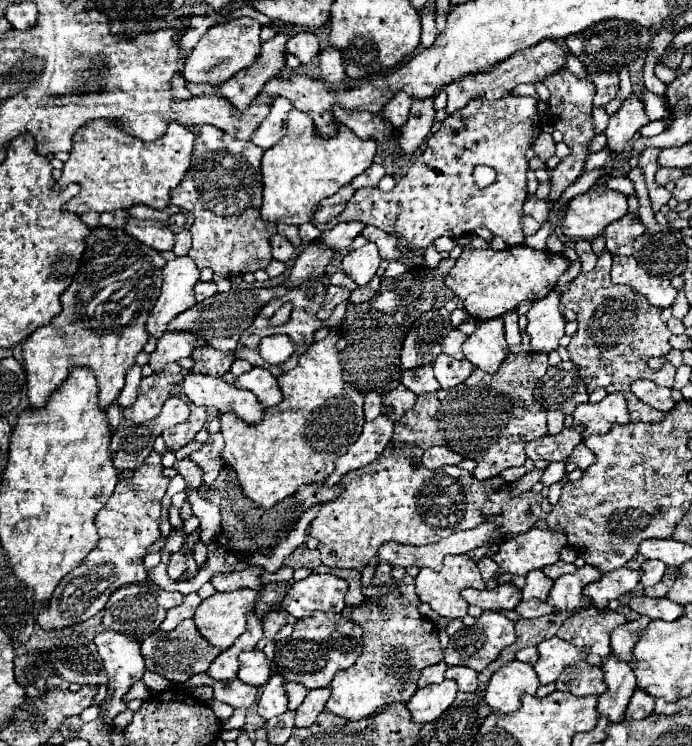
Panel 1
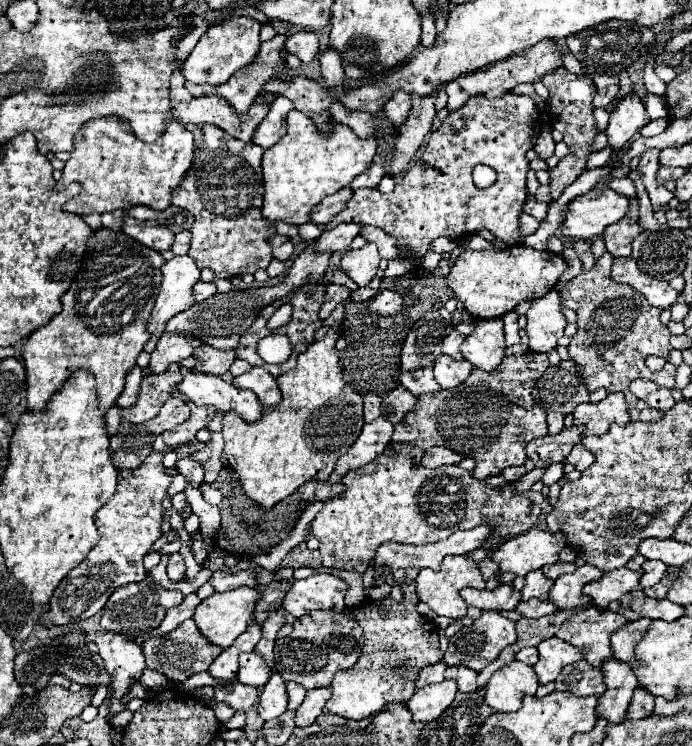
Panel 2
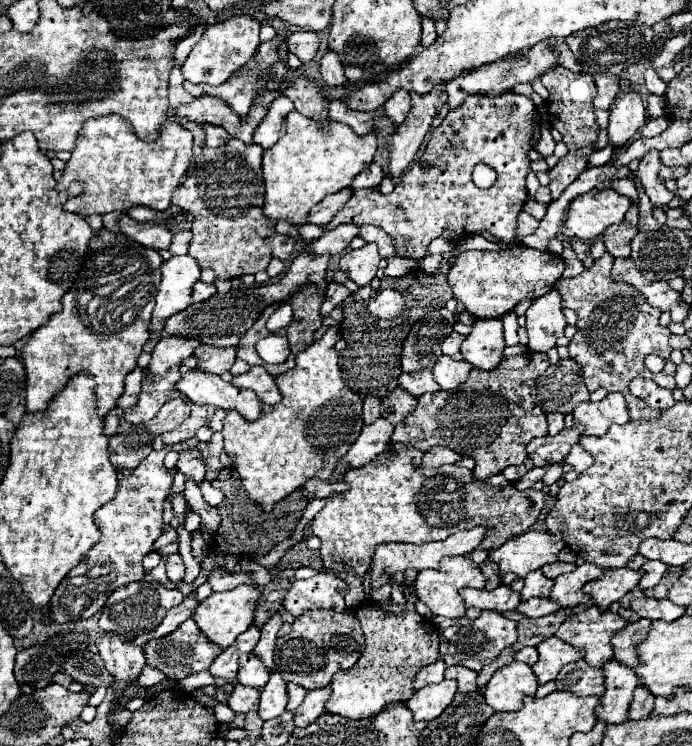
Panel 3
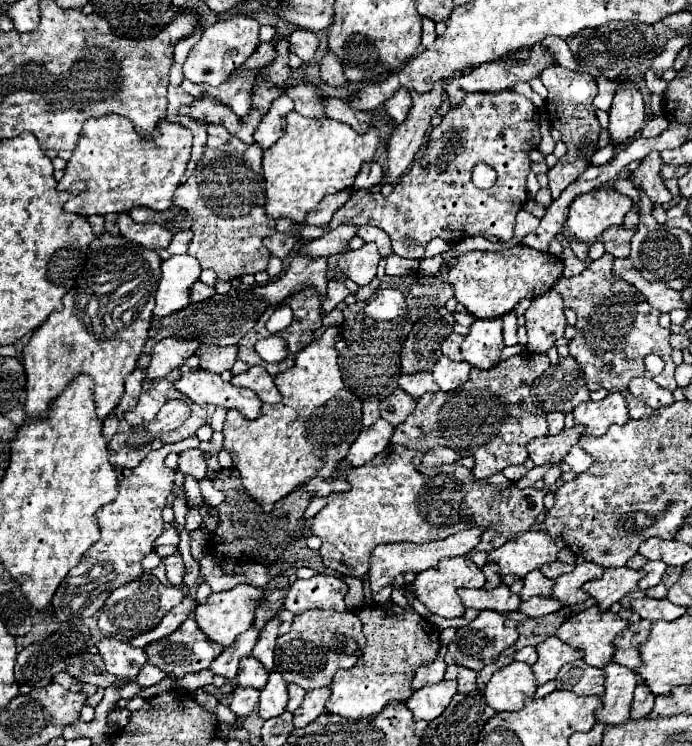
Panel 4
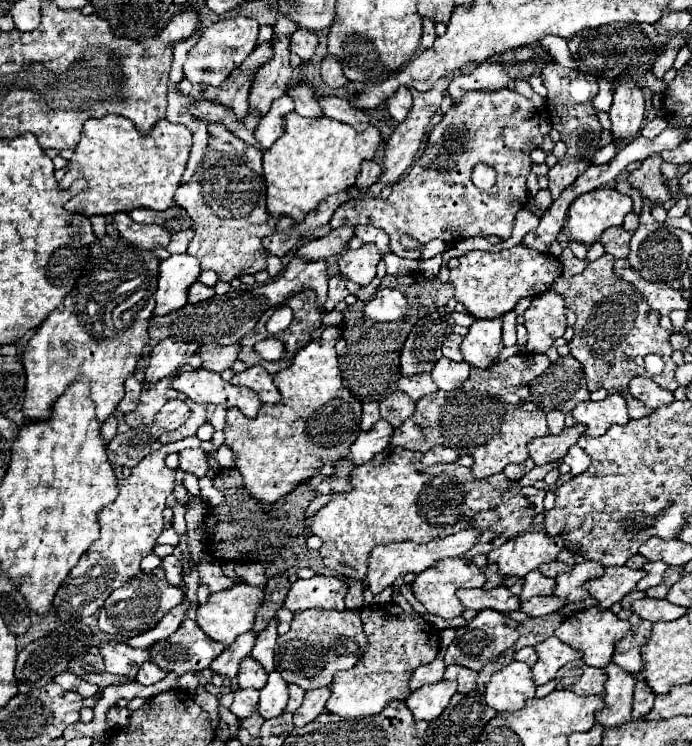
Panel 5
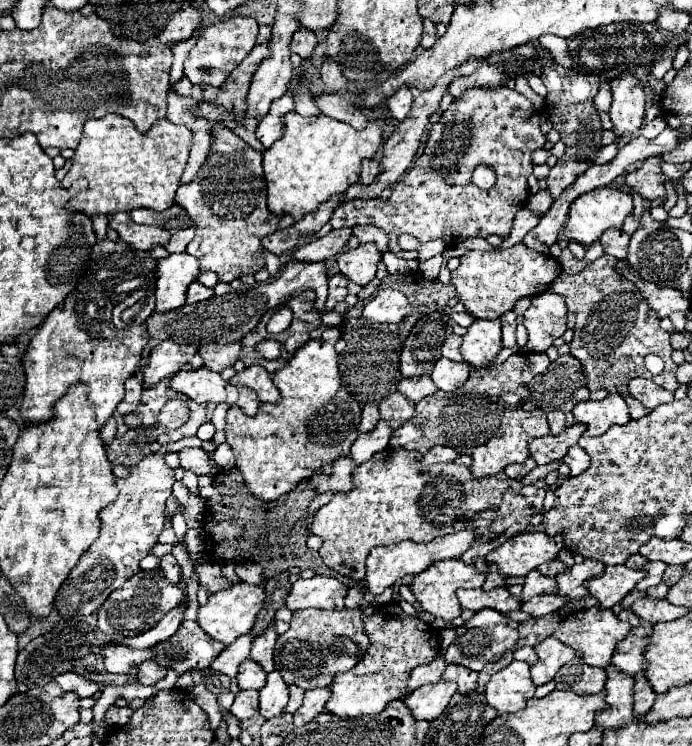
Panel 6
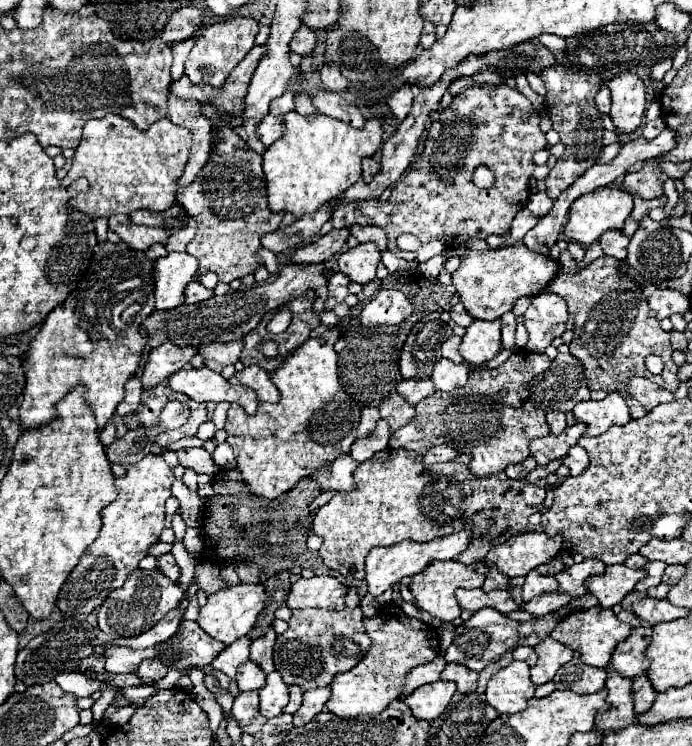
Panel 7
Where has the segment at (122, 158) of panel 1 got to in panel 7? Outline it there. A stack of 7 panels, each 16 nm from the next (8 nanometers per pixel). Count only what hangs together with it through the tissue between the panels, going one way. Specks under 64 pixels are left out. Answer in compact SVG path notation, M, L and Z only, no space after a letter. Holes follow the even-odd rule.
M108 114L100 120L88 120L84 124L80 146L74 154L74 164L62 184L68 186L84 176L90 182L90 190L74 196L70 206L88 212L92 218L110 218L116 214L130 216L136 210L168 210L176 194L176 180L182 176L188 162L190 144L190 130L172 124L168 118L154 122L148 130L138 130L130 120L116 114Z

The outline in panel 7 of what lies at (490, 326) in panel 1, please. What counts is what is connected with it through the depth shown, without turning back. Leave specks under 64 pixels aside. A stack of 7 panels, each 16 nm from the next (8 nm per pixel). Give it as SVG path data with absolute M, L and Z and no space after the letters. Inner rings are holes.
M472 320L472 324L466 328L466 334L462 336L462 344L458 348L460 356L466 362L476 364L476 366L492 360L500 350L502 350L500 320L494 320L494 322Z

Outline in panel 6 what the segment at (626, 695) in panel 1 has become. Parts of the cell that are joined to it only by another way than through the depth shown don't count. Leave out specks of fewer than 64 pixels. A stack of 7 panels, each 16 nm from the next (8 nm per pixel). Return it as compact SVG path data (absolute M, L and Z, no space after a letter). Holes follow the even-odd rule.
M606 666L606 700L608 710L598 712L596 726L602 730L620 730L626 724L634 722L632 714L632 684L634 678L624 676L614 666Z

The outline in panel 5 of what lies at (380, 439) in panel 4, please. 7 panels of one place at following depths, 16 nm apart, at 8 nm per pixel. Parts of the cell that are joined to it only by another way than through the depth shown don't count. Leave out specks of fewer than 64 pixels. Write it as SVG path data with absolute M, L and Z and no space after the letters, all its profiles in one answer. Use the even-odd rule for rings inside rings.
M378 420L376 426L370 430L370 432L362 432L356 442L352 444L350 448L350 454L348 458L354 462L354 464L364 464L368 462L374 454L382 452L388 442L390 442L390 436L392 436L392 426L386 422L386 420Z

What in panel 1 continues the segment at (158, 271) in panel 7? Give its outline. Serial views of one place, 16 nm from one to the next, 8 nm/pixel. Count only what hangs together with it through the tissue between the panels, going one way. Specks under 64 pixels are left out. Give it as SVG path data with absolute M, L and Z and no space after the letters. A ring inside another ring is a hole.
M176 256L174 260L166 262L166 266L162 268L162 276L164 280L160 296L146 324L148 332L156 338L166 332L166 324L172 320L172 316L196 304L194 284L200 280L200 270L194 260L190 260L190 256Z

